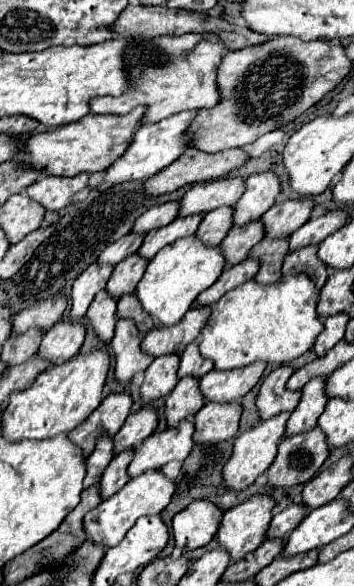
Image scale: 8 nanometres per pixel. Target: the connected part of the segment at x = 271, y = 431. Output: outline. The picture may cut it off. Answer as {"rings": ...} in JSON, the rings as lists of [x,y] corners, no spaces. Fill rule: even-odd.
{"rings":[[[280,413],[268,421],[262,421],[260,425],[248,429],[246,433],[238,435],[234,439],[234,451],[230,455],[230,461],[224,463],[224,469],[222,469],[222,477],[224,477],[224,485],[228,489],[234,489],[234,491],[244,491],[248,485],[252,485],[258,475],[262,475],[270,463],[274,461],[276,457],[276,447],[280,443],[280,439],[284,437],[284,429],[286,429],[286,421],[288,421],[290,413]]]}

